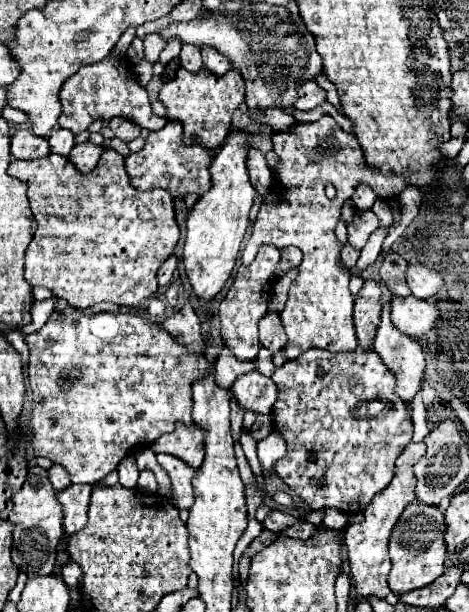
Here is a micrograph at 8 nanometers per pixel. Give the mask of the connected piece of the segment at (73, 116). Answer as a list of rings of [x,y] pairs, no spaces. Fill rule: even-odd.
[[[107,56],[103,62],[97,62],[95,66],[79,68],[61,88],[63,112],[59,116],[59,126],[71,130],[73,134],[79,134],[87,130],[95,120],[109,122],[111,118],[121,116],[151,132],[161,130],[167,124],[167,118],[153,114],[145,88],[137,82],[135,74],[129,68],[129,62],[123,62],[121,58],[113,56]]]

